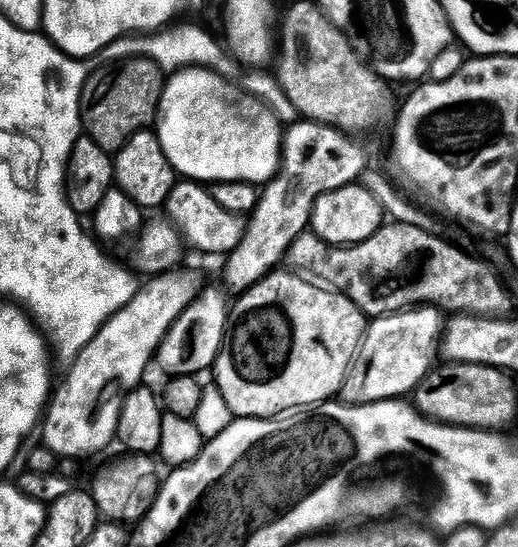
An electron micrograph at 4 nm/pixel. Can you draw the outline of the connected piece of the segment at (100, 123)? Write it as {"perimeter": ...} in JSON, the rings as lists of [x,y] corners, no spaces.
{"perimeter":[[[147,55],[139,56],[118,61],[115,65],[106,65],[95,73],[93,70],[86,78],[86,86],[82,88],[82,128],[85,136],[92,138],[105,153],[111,155],[123,149],[132,139],[132,135],[149,130],[158,120],[158,108],[168,77],[153,58]]]}

